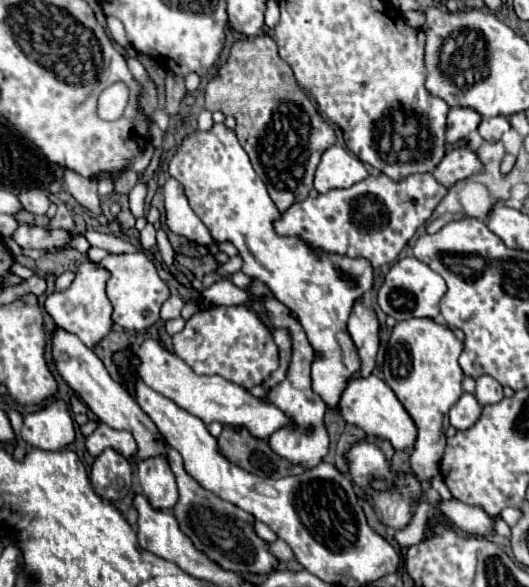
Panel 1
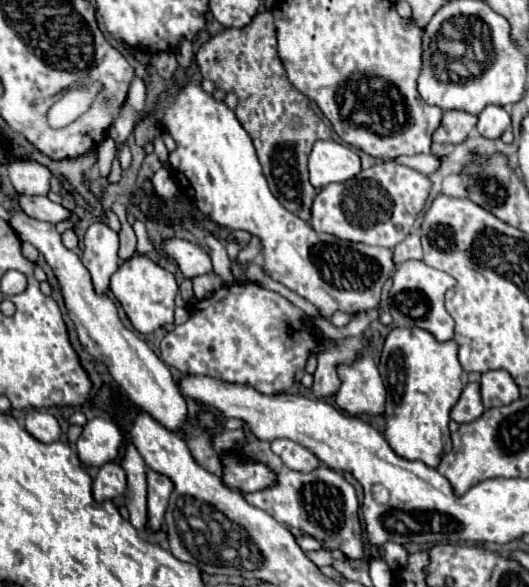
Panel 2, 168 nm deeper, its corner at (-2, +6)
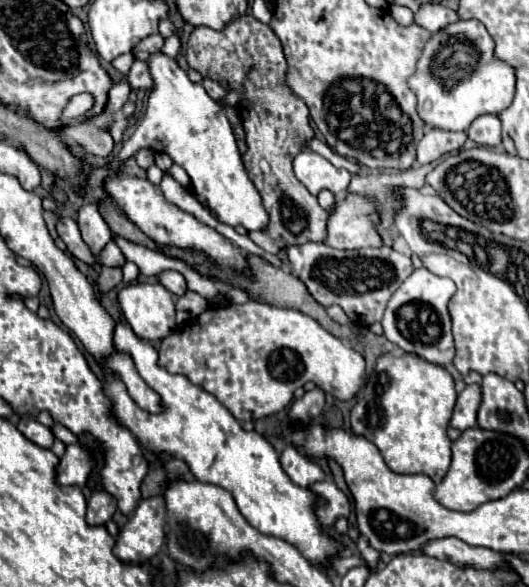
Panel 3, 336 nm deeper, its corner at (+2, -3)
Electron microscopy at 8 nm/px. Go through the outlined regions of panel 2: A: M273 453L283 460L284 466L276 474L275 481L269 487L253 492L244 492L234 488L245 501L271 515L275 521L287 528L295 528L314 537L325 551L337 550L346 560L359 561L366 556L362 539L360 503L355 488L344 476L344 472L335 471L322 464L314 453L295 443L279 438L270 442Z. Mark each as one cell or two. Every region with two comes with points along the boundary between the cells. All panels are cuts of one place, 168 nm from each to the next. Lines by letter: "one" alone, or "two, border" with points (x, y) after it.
A: two, border (321, 464), (308, 471), (295, 470), (284, 466)

